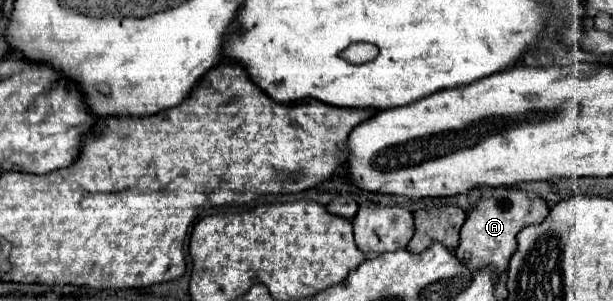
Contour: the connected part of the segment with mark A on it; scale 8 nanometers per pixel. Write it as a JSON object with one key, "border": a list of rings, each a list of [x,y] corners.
{"border":[[[495,187],[493,195],[479,199],[467,215],[467,221],[461,227],[461,239],[455,255],[461,263],[469,265],[471,269],[495,265],[497,273],[501,273],[507,269],[509,259],[517,249],[517,233],[527,225],[541,223],[547,213],[549,207],[543,197],[517,187]]]}

